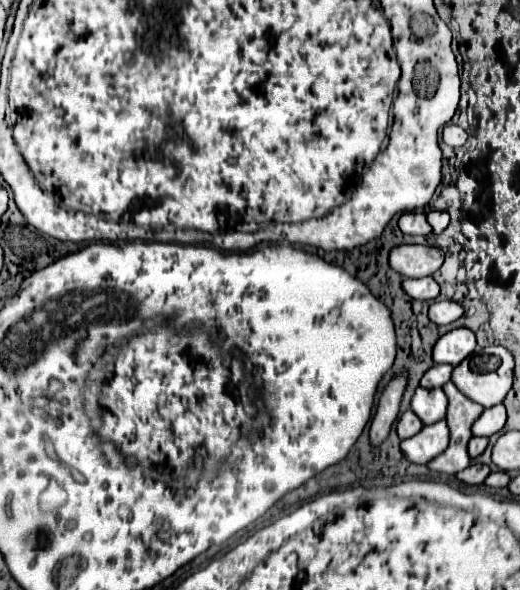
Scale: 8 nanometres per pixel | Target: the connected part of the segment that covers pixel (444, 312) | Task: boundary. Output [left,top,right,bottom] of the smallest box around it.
[429,300,463,326]

